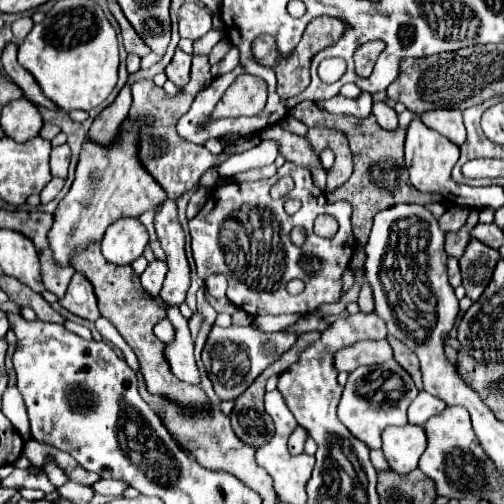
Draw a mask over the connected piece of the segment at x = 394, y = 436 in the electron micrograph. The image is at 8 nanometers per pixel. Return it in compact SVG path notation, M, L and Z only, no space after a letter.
M391 426L383 432L383 452L389 468L397 474L413 472L425 452L425 446L427 438L423 426Z

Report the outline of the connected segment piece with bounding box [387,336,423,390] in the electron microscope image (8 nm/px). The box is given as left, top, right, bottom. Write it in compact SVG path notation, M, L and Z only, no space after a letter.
M387 336L387 342L391 344L391 348L393 348L393 358L411 374L411 378L413 378L413 382L415 382L415 386L419 388L419 390L423 390L423 386L421 386L421 368L419 368L419 358L415 356L415 352L411 352L403 342L399 342L399 340L395 340L393 336Z

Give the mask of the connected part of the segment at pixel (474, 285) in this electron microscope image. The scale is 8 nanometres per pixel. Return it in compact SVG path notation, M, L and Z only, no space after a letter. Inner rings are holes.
M469 240L467 248L465 248L465 254L461 256L459 260L459 266L461 266L461 276L463 276L463 286L467 290L467 296L475 302L483 290L487 288L491 276L493 276L493 270L499 262L499 252L485 246L483 242L479 240Z

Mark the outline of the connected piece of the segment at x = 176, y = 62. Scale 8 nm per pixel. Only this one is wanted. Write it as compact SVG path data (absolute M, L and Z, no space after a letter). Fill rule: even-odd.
M177 48L171 64L169 64L167 70L165 70L165 74L167 74L167 78L169 78L175 86L183 88L183 86L187 84L187 80L189 80L189 68L191 68L191 56L185 54L185 52L181 52L181 50Z

